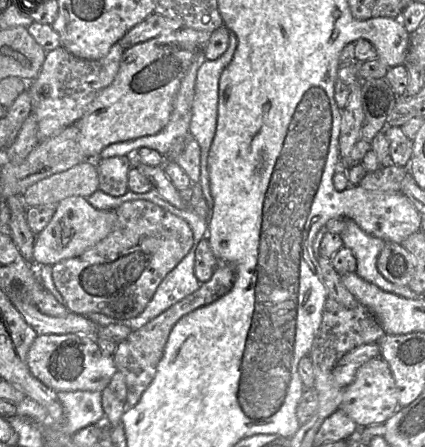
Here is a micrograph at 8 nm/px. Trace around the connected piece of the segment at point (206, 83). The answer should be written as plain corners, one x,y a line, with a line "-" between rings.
230,31
229,46
225,53
216,60
205,60
197,71
195,97
193,102
192,117
189,126
189,134
190,136
194,137
194,139
200,146
200,179
198,183
202,189
203,196
206,200
210,212
212,212
213,210
214,200
212,197
210,184
208,157
217,128
219,80
223,70
231,62
237,45
237,36
234,32

